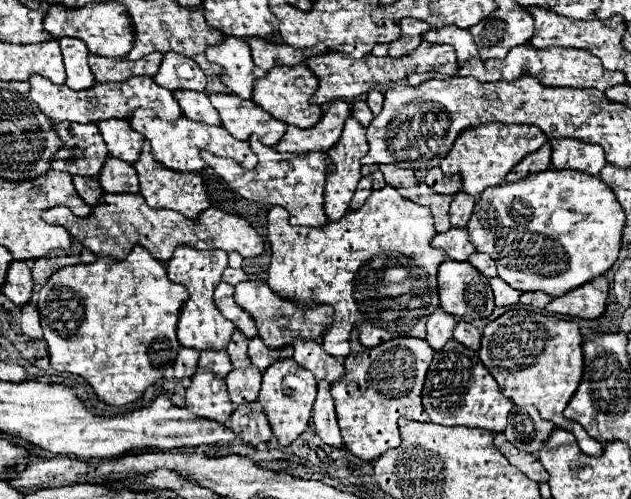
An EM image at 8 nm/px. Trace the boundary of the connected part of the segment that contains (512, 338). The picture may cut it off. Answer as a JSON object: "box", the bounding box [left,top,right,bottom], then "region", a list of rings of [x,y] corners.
{"box":[479,307,603,455],"region":[[[519,307],[505,311],[483,327],[479,359],[499,383],[503,395],[507,395],[517,405],[533,403],[539,409],[541,417],[553,421],[561,429],[571,431],[583,453],[599,455],[603,445],[597,439],[589,437],[579,423],[563,415],[563,409],[567,407],[571,393],[575,393],[579,377],[583,373],[581,341],[583,337],[575,321],[561,317],[551,319]]]}

